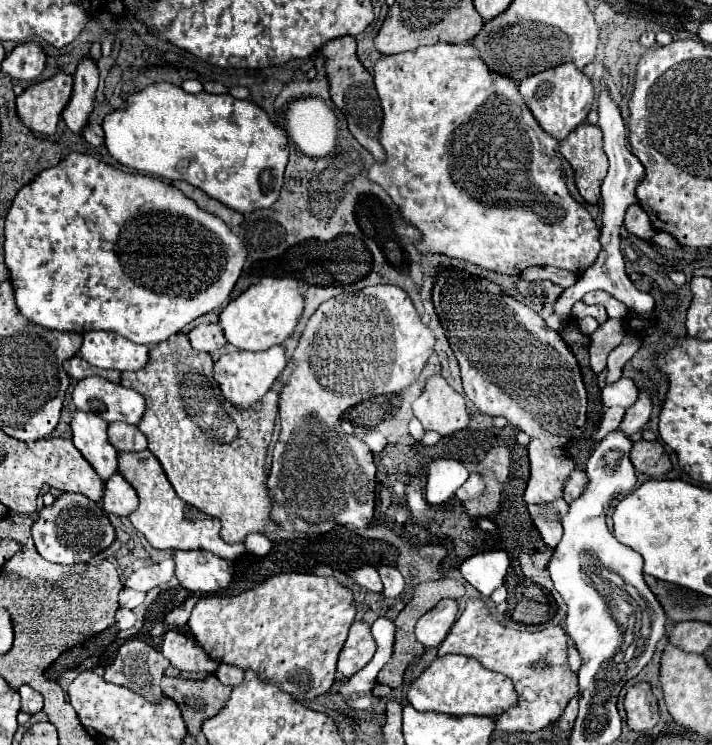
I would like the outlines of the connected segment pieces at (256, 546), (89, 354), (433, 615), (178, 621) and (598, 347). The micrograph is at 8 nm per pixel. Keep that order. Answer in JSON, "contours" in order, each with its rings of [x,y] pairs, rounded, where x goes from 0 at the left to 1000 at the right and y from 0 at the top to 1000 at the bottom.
{"contours":[[[[350,717],[344,722],[344,733],[347,733],[347,741],[358,744],[358,746],[372,746],[378,738],[381,738],[381,728],[372,717]]],[[[122,446],[111,472],[125,489],[162,497],[198,497],[209,478],[206,464],[187,462],[153,446]]],[[[619,805],[608,819],[603,819],[597,827],[588,830],[583,840],[583,854],[597,870],[614,870],[628,848],[633,846],[639,830],[642,830],[642,808],[639,805]]],[[[274,800],[265,803],[263,808],[257,808],[257,811],[254,811],[251,816],[246,816],[240,824],[235,824],[232,838],[235,838],[235,840],[257,840],[257,838],[263,838],[263,832],[265,832],[265,827],[268,827],[268,819],[271,819],[274,808],[277,808]]],[[[855,427],[853,432],[847,432],[833,448],[830,448],[830,494],[836,502],[841,502],[850,489],[853,489],[853,478],[855,472],[872,462],[878,451],[878,432],[875,430],[864,430]]]]}

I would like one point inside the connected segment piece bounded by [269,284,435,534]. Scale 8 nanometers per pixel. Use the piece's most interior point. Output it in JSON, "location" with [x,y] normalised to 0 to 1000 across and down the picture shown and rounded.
{"location":[510,462]}

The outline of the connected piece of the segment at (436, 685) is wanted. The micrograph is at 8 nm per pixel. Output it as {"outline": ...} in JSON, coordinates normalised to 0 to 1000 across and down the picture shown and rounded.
{"outline":[[[631,878],[622,883],[611,883],[591,907],[577,918],[572,937],[580,950],[600,956],[628,956],[628,958],[667,958],[667,961],[698,961],[718,948],[726,945],[726,929],[721,915],[698,902],[678,897],[670,886],[656,883],[650,878]]]}

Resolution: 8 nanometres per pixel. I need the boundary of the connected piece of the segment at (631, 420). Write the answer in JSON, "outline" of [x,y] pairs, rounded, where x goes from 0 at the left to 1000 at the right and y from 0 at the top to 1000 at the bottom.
{"outline":[[[900,523],[895,540],[881,548],[878,561],[875,561],[875,566],[872,566],[872,577],[878,577],[878,583],[889,585],[892,580],[897,580],[897,577],[912,566],[914,550],[917,550],[914,532],[912,532],[906,523]]]}

